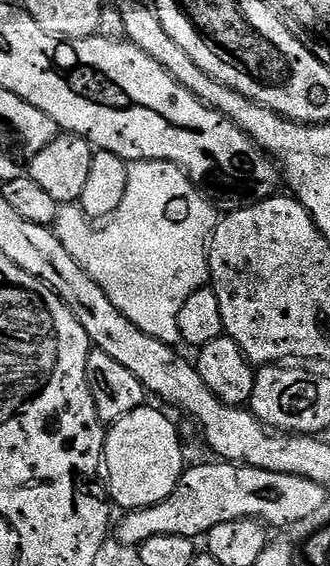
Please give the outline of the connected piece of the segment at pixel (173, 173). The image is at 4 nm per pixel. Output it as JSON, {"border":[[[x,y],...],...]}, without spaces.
{"border":[[[137,161],[128,163],[127,172],[129,181],[125,185],[125,197],[110,219],[96,226],[78,205],[63,205],[53,230],[61,245],[69,249],[73,261],[101,285],[105,297],[117,305],[122,315],[129,317],[137,329],[149,333],[149,337],[175,345],[180,342],[177,317],[185,301],[209,283],[207,256],[215,233],[217,211],[206,194],[192,183],[191,176],[177,165],[165,161]]]}

